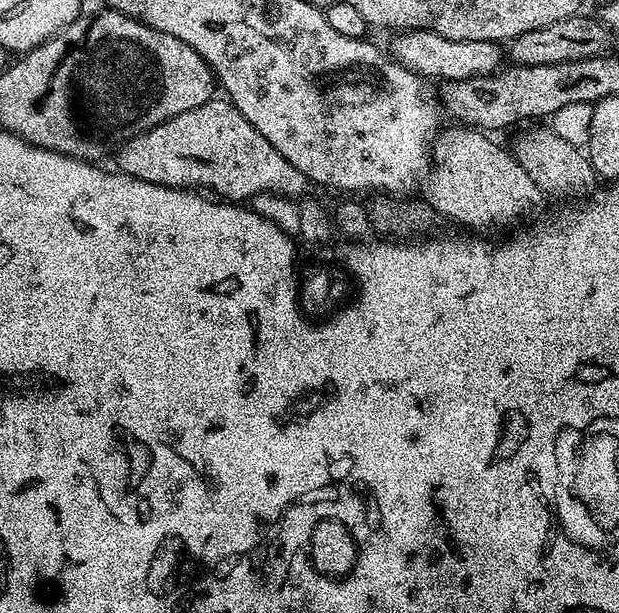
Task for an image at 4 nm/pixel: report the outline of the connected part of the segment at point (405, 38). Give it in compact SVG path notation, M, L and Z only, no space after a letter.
M409 29L398 34L389 53L407 69L425 79L443 77L444 82L464 81L470 77L489 77L500 68L505 53L494 41L466 41L465 39L445 39L431 29Z

